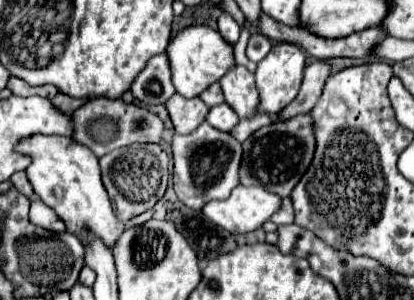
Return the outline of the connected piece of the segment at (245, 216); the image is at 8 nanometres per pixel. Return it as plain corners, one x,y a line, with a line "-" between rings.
237,185
223,201
209,201
203,215
229,233
249,233
259,229
281,207
281,197
261,187

